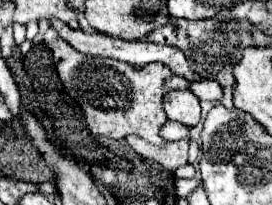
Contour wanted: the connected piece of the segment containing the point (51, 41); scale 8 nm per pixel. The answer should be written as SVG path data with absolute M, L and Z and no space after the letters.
M52 27L44 35L44 43L52 51L52 59L66 93L82 107L92 135L124 139L126 135L134 133L158 147L166 143L160 135L162 125L168 121L162 107L162 97L170 89L188 89L188 81L184 77L172 75L172 71L162 63L150 63L136 71L132 65L118 59L80 53Z

